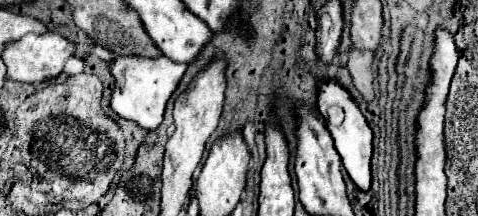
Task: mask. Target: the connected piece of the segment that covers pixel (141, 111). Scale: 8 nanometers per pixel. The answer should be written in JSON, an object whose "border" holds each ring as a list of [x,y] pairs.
{"border":[[[115,56],[113,64],[111,64],[111,74],[115,78],[111,108],[119,116],[137,122],[141,128],[155,130],[161,124],[167,100],[179,86],[185,70],[187,70],[187,64],[177,64],[177,62],[169,60],[167,56],[159,56],[159,58]]]}

